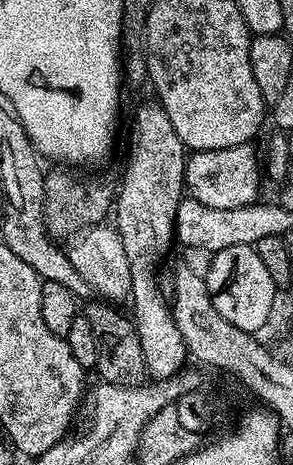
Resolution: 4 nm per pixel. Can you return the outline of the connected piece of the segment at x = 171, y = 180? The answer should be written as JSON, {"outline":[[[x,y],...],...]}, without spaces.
{"outline":[[[155,100],[144,102],[132,118],[132,151],[128,154],[129,166],[124,170],[124,179],[118,182],[118,193],[114,198],[115,229],[126,248],[130,260],[130,280],[132,281],[131,317],[136,323],[138,340],[142,340],[144,369],[153,379],[172,378],[181,373],[190,355],[174,324],[169,299],[160,291],[156,279],[156,265],[164,258],[164,253],[174,245],[176,238],[176,213],[181,199],[185,197],[184,164],[186,148],[170,124],[170,116]]]}

